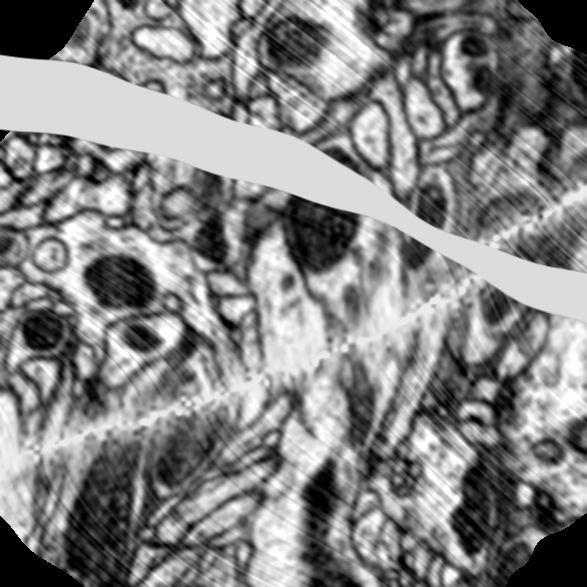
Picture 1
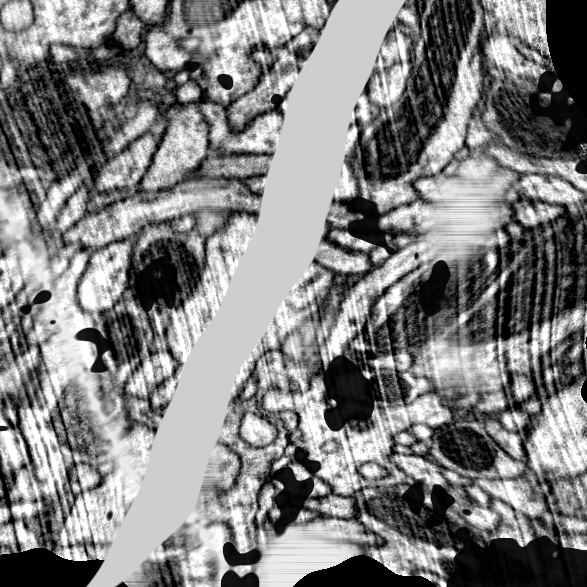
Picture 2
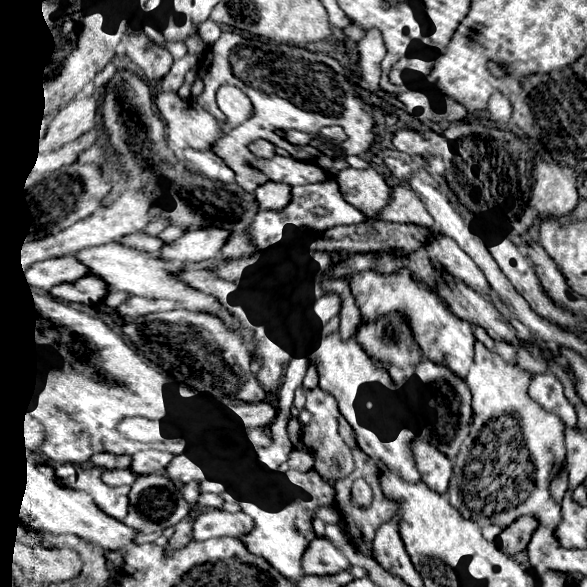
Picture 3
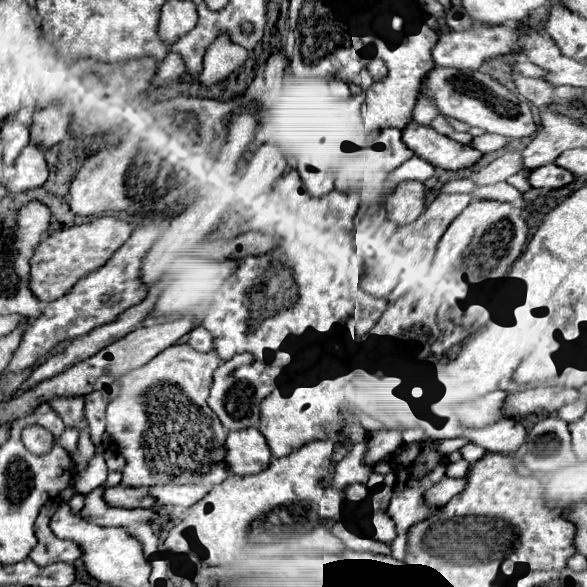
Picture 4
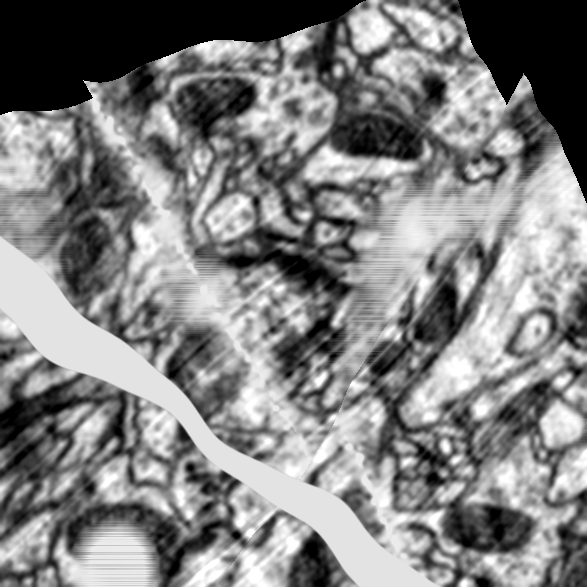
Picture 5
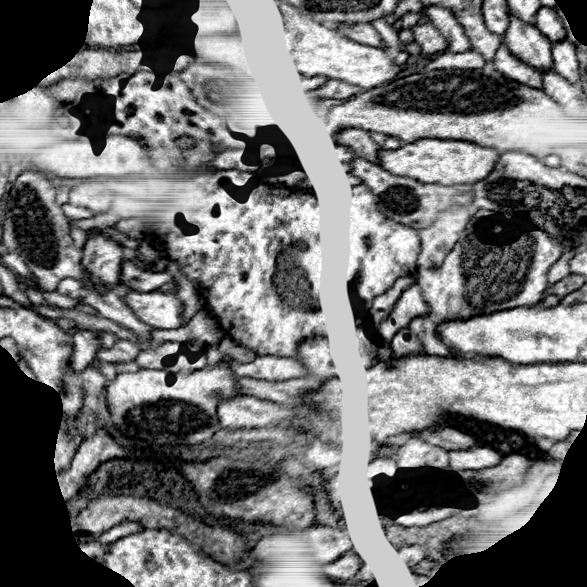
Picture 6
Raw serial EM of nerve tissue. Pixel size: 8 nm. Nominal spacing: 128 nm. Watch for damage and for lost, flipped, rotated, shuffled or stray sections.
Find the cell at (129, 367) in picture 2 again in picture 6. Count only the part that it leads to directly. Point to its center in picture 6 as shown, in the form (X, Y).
(406, 199)

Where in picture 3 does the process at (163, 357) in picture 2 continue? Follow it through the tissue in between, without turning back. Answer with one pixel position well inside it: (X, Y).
(434, 470)

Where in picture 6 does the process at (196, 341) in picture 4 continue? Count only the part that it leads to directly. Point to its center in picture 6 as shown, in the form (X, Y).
(437, 239)

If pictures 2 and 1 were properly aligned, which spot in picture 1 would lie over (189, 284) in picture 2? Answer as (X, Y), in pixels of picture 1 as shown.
(297, 239)

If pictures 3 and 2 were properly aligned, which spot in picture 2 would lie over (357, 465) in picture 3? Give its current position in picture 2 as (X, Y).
(257, 407)

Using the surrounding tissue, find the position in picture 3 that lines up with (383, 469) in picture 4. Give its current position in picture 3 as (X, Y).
(317, 510)

